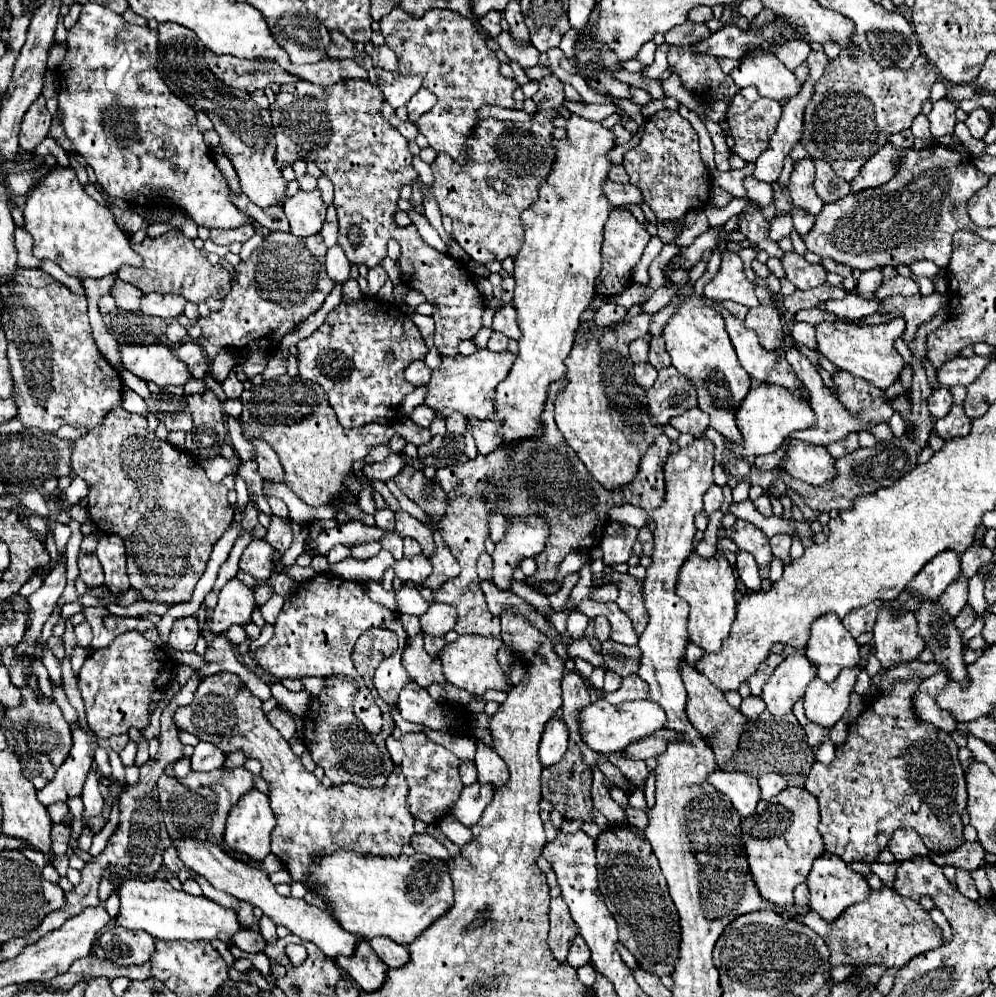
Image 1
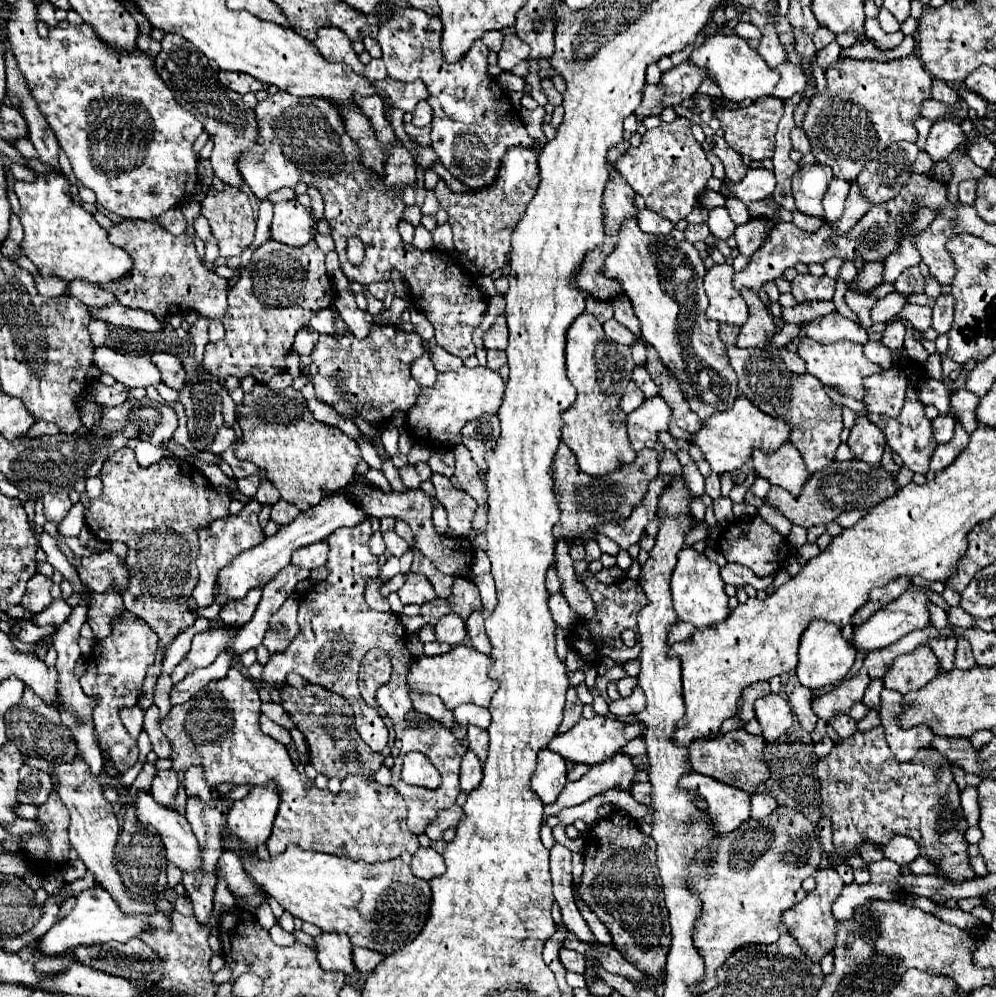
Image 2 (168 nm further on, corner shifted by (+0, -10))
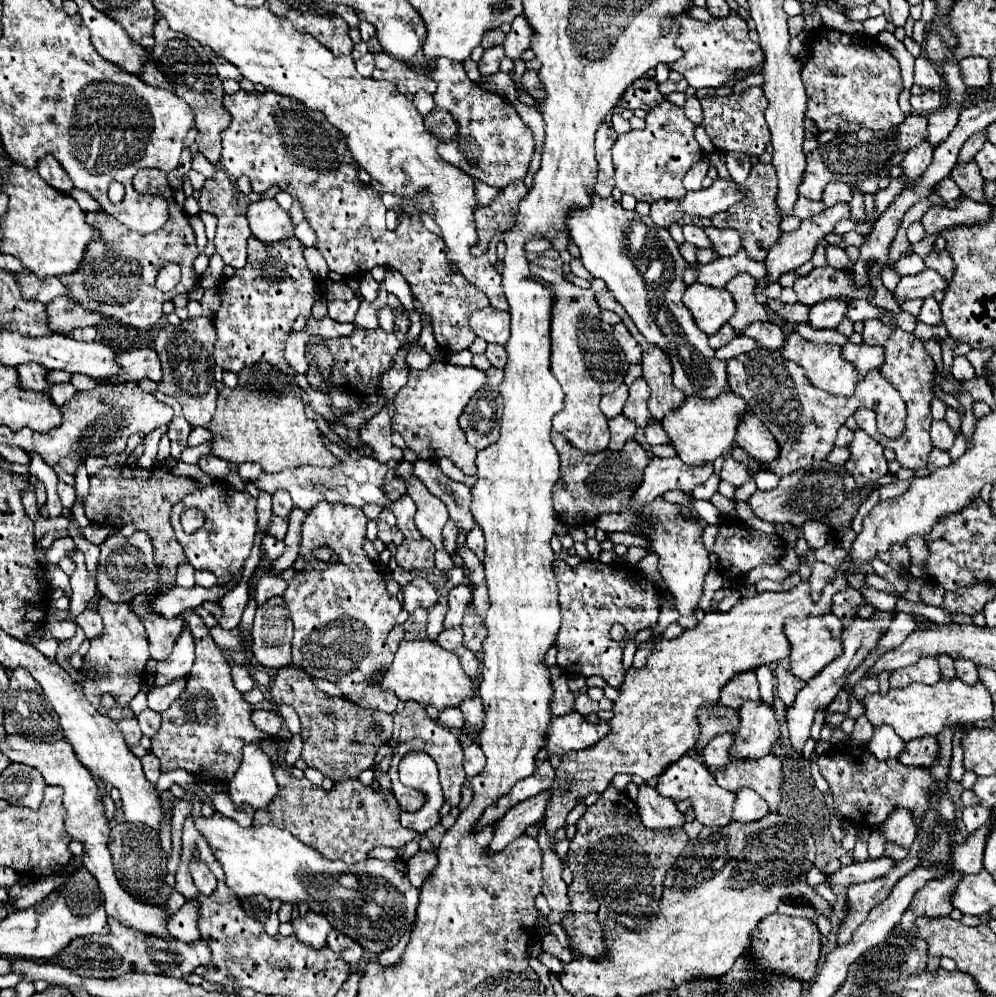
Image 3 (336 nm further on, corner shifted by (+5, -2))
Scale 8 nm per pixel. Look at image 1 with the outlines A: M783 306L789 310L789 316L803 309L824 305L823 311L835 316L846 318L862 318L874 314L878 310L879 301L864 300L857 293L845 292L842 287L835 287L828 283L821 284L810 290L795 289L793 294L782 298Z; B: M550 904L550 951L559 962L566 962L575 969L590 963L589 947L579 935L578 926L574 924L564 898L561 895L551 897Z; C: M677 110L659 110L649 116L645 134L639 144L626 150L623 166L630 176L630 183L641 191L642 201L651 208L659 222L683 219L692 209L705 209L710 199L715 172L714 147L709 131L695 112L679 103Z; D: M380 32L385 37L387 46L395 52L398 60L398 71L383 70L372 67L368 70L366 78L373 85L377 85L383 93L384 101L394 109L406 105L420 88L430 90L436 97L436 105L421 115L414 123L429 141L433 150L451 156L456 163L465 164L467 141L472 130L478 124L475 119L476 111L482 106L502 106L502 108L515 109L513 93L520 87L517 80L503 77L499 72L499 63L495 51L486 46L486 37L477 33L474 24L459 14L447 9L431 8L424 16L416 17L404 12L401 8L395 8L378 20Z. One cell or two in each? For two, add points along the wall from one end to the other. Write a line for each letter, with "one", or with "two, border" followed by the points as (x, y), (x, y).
A: two, border (848, 293), (842, 298), (825, 299), (822, 303)
B: two, border (578, 935), (570, 943), (565, 958), (566, 961)
C: two, border (677, 109), (697, 132), (700, 158), (712, 172)
D: two, border (397, 71), (407, 75), (419, 75), (422, 78), (422, 86)

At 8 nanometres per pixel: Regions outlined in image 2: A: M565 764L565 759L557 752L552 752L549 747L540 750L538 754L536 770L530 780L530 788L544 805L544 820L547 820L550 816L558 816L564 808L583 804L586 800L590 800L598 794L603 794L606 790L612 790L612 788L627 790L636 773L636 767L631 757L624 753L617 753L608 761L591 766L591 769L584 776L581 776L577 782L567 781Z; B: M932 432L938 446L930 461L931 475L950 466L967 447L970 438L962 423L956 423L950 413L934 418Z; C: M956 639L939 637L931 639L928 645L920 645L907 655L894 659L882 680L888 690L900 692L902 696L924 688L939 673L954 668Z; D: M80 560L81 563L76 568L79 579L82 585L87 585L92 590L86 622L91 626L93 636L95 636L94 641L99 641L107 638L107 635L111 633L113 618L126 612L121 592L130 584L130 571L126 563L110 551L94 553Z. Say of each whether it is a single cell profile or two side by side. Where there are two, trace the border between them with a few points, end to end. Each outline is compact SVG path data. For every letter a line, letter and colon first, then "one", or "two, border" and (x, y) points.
A: two, border (568, 781), (556, 800), (553, 803), (544, 805)
B: two, border (956, 423), (952, 438), (946, 443), (937, 444)
C: two, border (928, 644), (928, 648), (936, 657), (941, 671)
D: two, border (120, 592), (111, 587), (103, 592), (92, 593)

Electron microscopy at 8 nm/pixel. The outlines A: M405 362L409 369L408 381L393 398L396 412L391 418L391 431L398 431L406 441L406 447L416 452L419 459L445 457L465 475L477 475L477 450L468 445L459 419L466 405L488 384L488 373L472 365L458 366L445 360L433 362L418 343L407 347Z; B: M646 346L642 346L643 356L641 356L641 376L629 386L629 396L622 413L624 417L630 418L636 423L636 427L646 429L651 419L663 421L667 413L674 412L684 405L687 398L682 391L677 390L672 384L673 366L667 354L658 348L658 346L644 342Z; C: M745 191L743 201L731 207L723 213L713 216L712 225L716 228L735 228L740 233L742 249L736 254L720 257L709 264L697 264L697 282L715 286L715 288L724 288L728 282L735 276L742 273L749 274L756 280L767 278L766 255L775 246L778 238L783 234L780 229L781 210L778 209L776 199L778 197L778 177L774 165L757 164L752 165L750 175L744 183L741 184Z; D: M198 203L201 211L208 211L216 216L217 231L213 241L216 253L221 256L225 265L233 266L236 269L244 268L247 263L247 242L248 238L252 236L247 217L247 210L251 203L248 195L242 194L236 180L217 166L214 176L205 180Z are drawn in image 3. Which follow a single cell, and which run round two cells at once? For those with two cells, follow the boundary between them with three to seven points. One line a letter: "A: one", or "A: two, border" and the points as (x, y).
A: two, border (432, 361), (424, 370), (411, 369), (409, 371)
B: two, border (641, 374), (648, 386), (647, 409), (652, 418)
C: two, border (742, 249), (752, 257), (764, 260)
D: one

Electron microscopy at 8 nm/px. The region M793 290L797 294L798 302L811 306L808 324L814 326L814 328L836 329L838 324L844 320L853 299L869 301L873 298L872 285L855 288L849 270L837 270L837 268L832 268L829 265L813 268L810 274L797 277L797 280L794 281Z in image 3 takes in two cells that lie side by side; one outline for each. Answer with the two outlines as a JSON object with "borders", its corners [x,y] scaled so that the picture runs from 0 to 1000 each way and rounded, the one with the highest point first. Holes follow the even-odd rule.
{"borders":[[[[832,266],[816,269],[813,275],[800,278],[796,291],[801,303],[811,307],[835,298],[853,297],[855,300],[870,302],[877,299],[876,286],[858,289],[852,271],[840,271]]],[[[853,297],[829,299],[813,308],[811,325],[817,329],[840,329],[855,305]]]]}

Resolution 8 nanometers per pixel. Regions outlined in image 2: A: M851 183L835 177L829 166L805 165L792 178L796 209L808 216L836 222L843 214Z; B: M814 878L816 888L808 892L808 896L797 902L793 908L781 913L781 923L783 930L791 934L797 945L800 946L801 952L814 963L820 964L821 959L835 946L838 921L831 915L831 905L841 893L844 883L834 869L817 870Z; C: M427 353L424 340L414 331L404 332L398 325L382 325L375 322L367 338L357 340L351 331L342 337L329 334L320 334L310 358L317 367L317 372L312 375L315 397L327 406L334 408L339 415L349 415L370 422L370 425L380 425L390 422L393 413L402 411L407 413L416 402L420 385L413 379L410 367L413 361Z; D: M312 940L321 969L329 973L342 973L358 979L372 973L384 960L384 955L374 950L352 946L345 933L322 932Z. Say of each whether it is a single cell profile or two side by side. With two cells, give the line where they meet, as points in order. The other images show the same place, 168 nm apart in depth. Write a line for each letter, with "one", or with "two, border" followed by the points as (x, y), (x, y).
A: two, border (835, 177), (828, 183), (821, 200), (824, 217)
B: one
C: one
D: two, border (352, 946), (352, 964), (361, 975)

